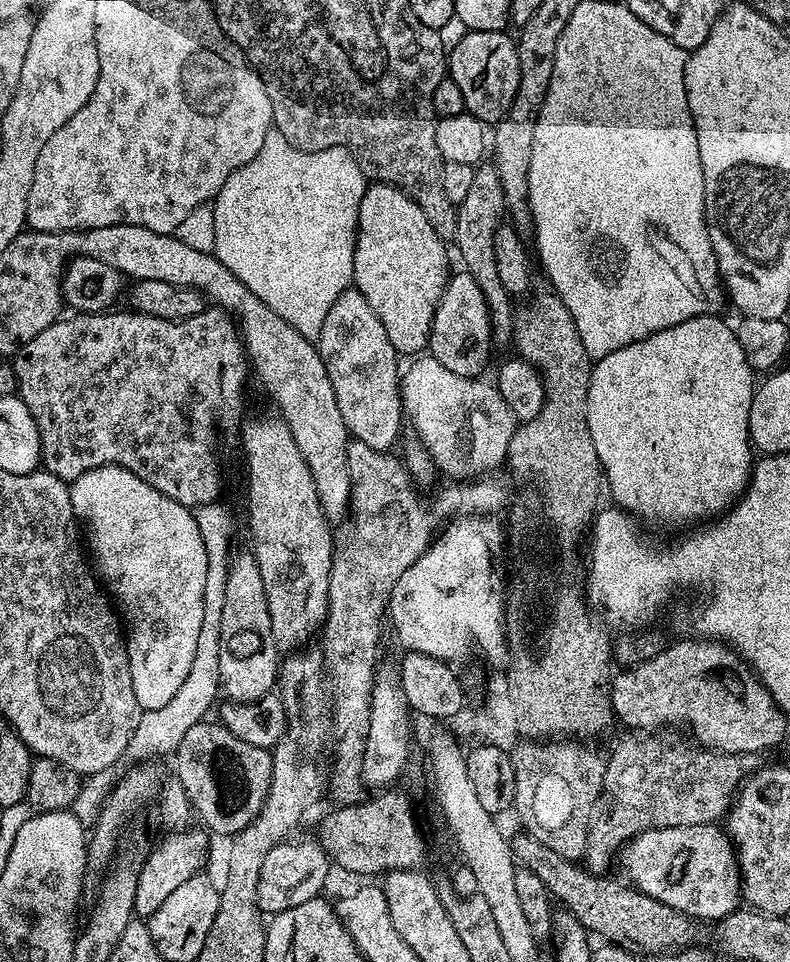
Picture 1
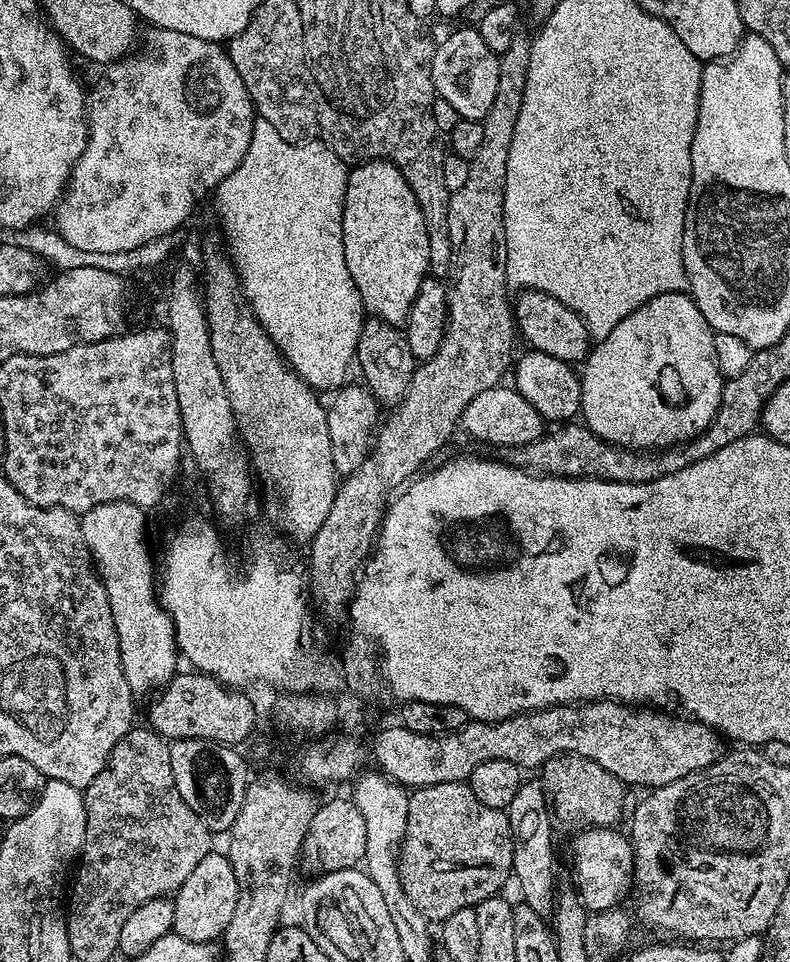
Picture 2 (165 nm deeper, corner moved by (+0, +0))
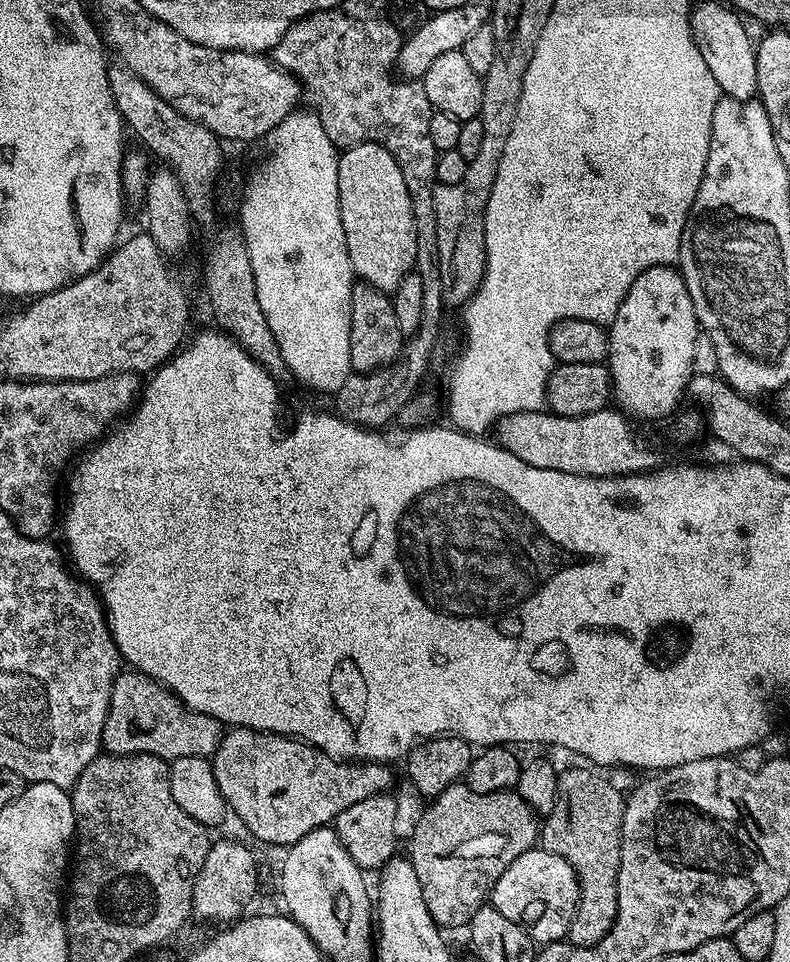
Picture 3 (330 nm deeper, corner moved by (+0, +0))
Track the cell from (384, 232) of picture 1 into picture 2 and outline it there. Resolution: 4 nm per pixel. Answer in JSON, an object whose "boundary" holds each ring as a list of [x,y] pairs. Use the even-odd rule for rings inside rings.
{"boundary":[[[366,160],[357,163],[349,171],[348,181],[346,182],[346,194],[344,195],[344,213],[342,214],[342,246],[346,254],[346,270],[350,270],[350,278],[354,278],[354,286],[358,286],[358,294],[364,303],[365,313],[369,317],[385,320],[387,324],[395,324],[397,326],[407,324],[410,306],[414,306],[414,298],[418,294],[418,286],[422,286],[422,282],[430,272],[428,267],[430,262],[430,238],[426,238],[426,222],[424,221],[422,210],[414,198],[414,190],[410,190],[404,175],[389,160]]]}

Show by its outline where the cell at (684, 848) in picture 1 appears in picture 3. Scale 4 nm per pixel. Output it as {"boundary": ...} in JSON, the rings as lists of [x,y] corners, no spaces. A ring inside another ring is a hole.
{"boundary":[[[539,846],[526,850],[526,854],[518,854],[518,858],[502,870],[502,878],[494,882],[490,893],[491,907],[510,918],[510,922],[522,926],[536,946],[554,944],[567,937],[579,901],[580,883],[570,862]]]}

